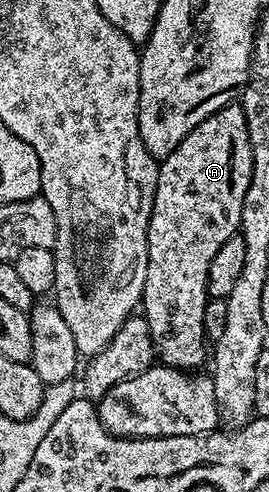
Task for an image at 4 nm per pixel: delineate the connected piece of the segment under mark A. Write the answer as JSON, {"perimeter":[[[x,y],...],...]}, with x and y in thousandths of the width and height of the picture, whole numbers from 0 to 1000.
{"perimeter":[[[866,205],[810,222],[721,260],[591,333],[587,376],[572,392],[565,439],[550,459],[550,545],[528,610],[528,638],[558,661],[576,728],[606,744],[703,758],[762,744],[781,722],[755,632],[781,606],[773,557],[781,539],[836,490],[892,465],[900,417],[937,358],[937,305],[914,262],[903,215]]]}

